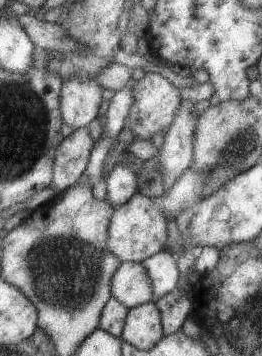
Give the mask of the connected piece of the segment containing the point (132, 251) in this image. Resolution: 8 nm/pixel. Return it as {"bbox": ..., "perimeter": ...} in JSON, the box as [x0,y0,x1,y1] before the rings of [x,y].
{"bbox":[106,165,210,262],"perimeter":[[[192,165],[187,167],[173,182],[172,186],[164,190],[158,197],[147,197],[136,191],[132,197],[123,204],[114,207],[108,226],[108,239],[106,249],[112,252],[121,262],[141,262],[143,259],[165,249],[166,221],[176,219],[184,209],[193,208],[201,197],[201,189],[210,178],[208,170],[198,171]]]}

